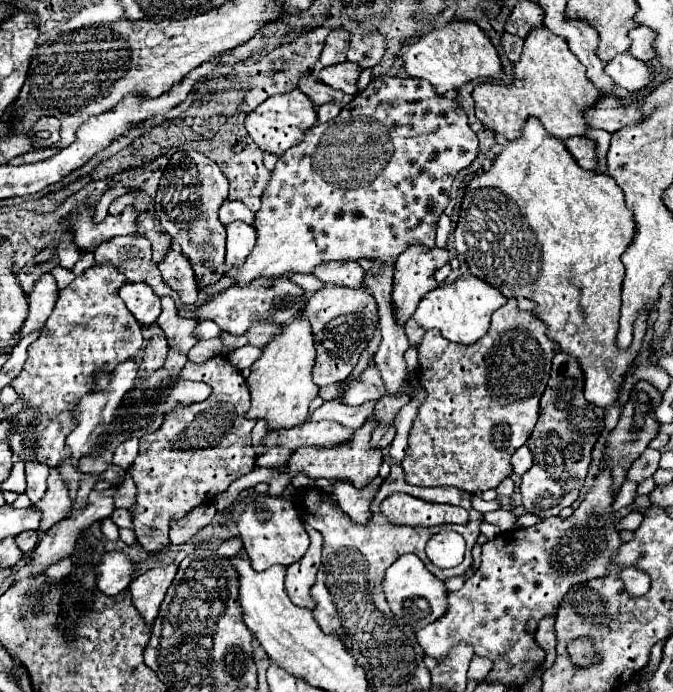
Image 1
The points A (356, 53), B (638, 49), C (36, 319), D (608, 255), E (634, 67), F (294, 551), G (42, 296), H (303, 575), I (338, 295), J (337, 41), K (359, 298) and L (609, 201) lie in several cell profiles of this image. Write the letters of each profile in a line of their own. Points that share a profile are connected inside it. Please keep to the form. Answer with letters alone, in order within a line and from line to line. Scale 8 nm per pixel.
A
B
C G
D L
E
F
H
I K
J

